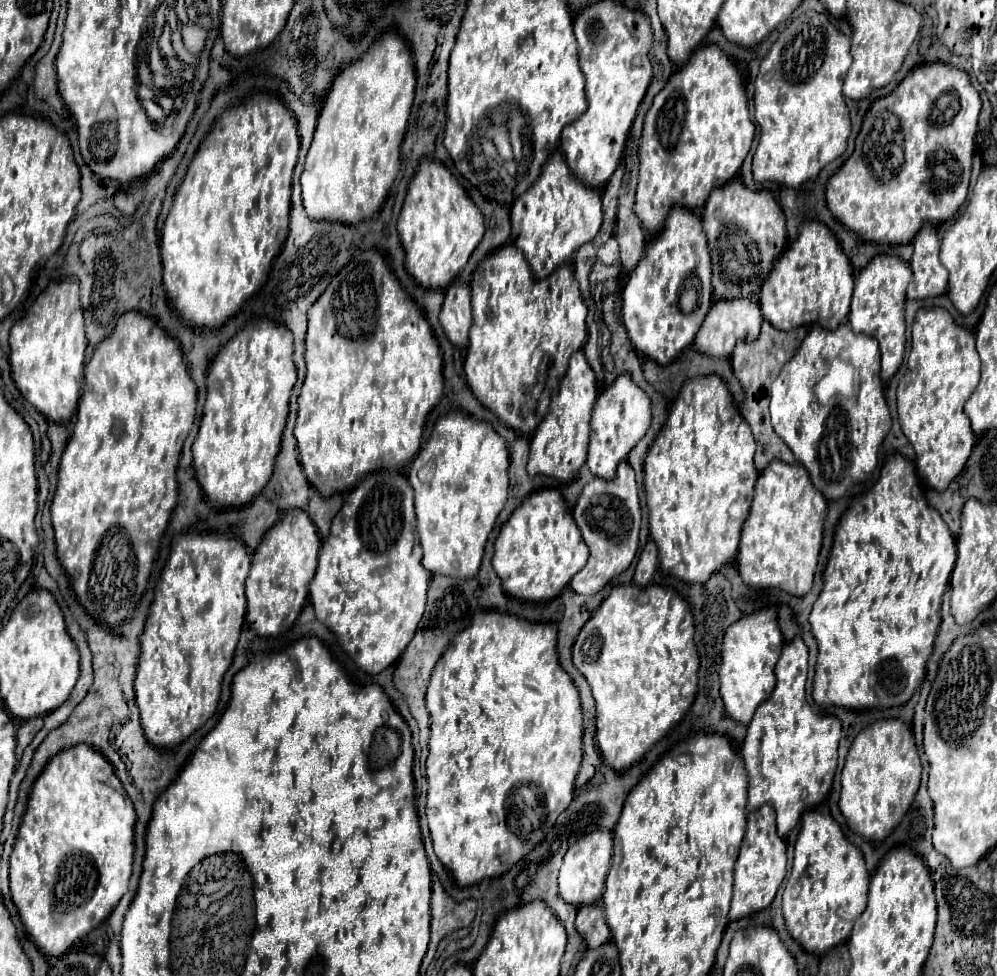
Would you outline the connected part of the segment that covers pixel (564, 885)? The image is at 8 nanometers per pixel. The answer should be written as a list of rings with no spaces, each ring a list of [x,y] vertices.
[[[596,830],[592,834],[586,834],[580,838],[572,848],[568,848],[564,862],[558,872],[558,894],[564,902],[580,908],[586,904],[596,904],[602,898],[604,882],[608,876],[612,858],[612,834]]]

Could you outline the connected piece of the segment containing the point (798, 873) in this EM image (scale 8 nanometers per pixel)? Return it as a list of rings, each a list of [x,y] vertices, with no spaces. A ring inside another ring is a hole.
[[[806,812],[794,848],[794,864],[782,896],[782,914],[790,936],[812,954],[824,954],[844,942],[868,900],[868,870],[856,846],[852,846],[832,816]]]

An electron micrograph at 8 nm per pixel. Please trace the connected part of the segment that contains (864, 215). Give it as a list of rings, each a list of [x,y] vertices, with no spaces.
[[[942,62],[912,68],[892,94],[872,104],[852,156],[828,180],[826,204],[832,216],[860,240],[878,244],[910,244],[924,222],[938,226],[952,218],[966,200],[980,106],[980,96],[964,70]]]

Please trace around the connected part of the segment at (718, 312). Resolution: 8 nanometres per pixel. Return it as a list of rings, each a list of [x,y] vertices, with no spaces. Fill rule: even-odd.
[[[736,298],[732,302],[714,302],[712,310],[708,310],[708,316],[702,324],[702,328],[696,334],[694,346],[696,350],[700,350],[700,354],[706,356],[714,356],[714,358],[730,358],[734,346],[744,340],[744,342],[752,342],[758,334],[760,334],[760,324],[762,324],[762,312],[760,306],[750,300],[750,298]]]

